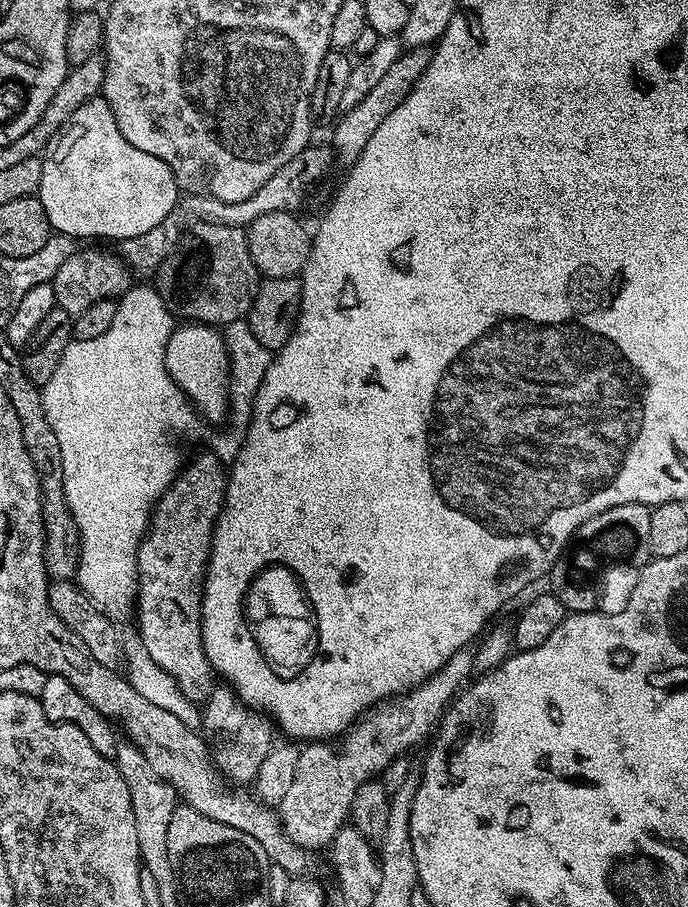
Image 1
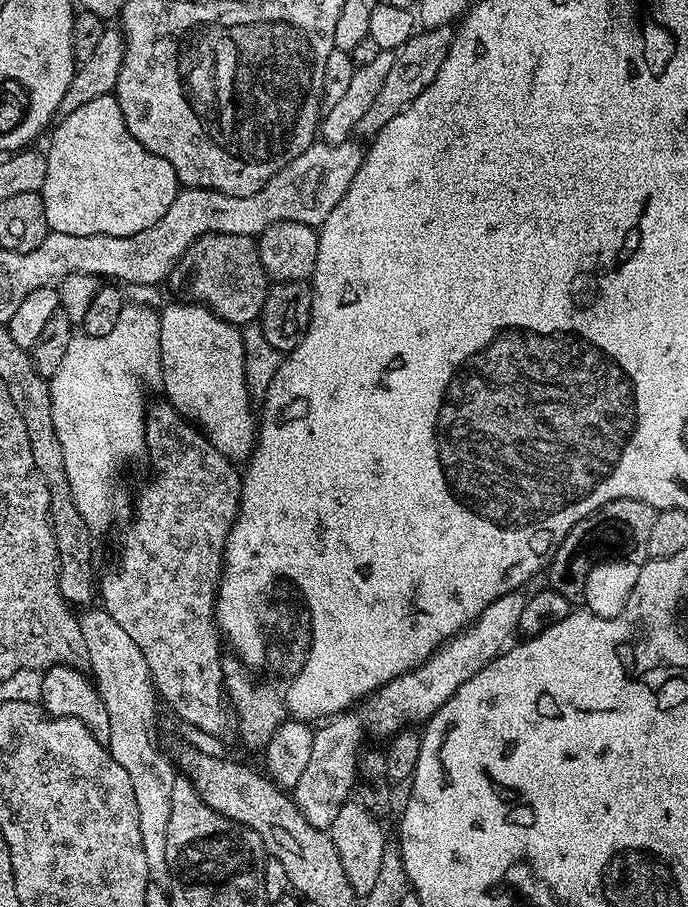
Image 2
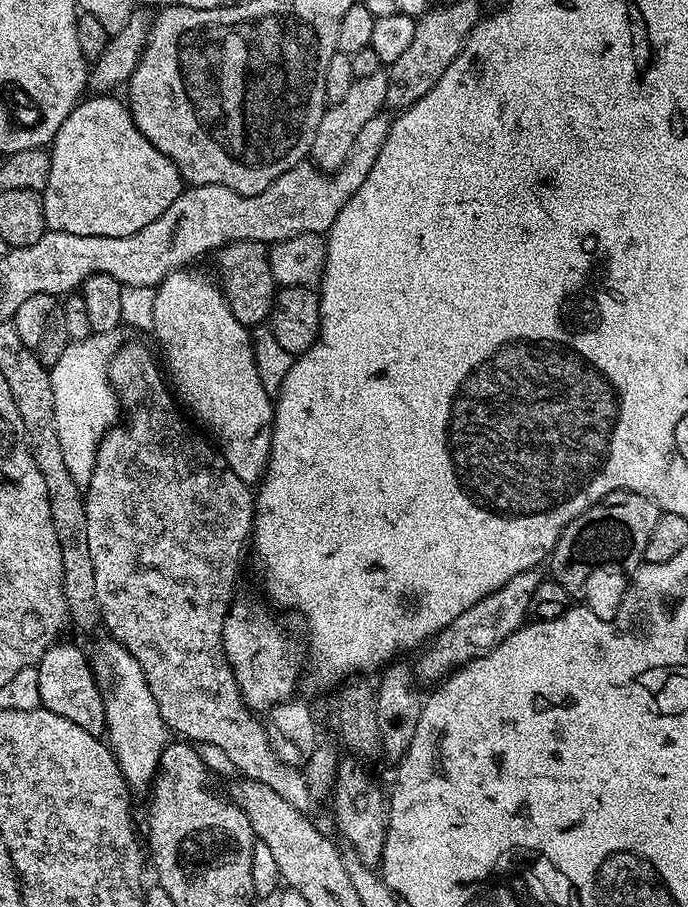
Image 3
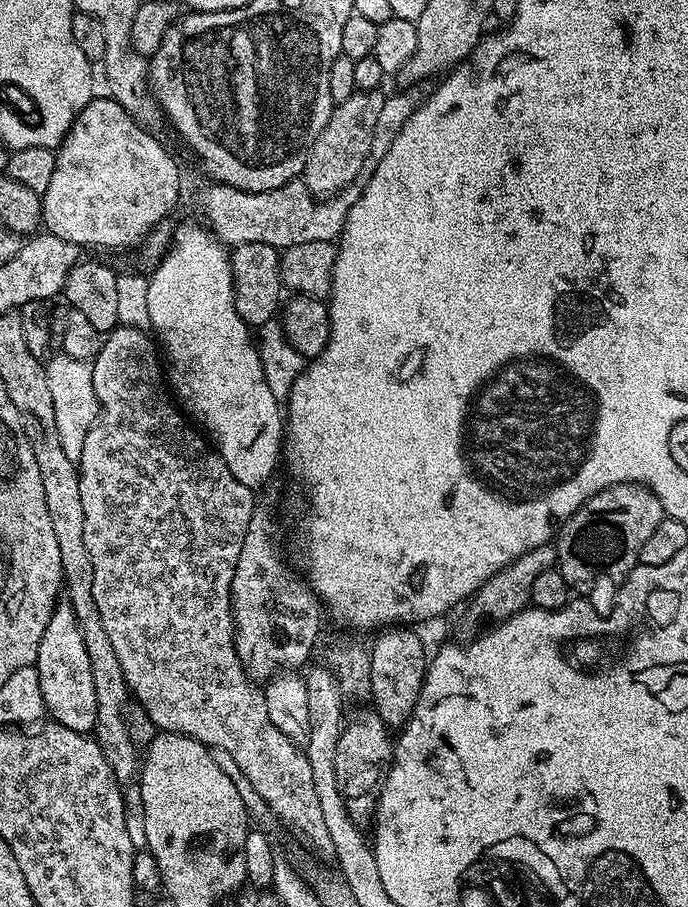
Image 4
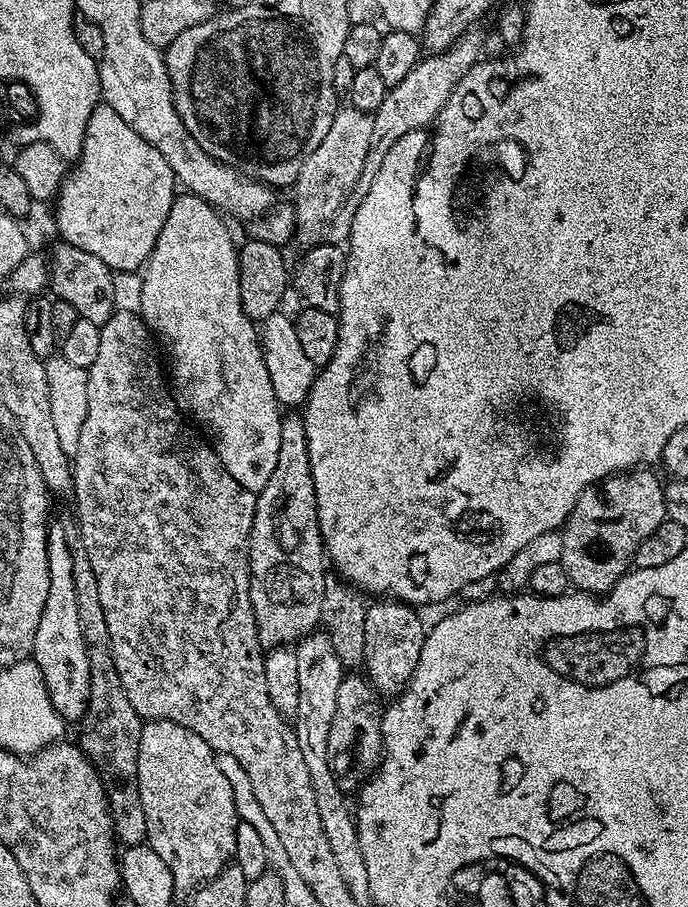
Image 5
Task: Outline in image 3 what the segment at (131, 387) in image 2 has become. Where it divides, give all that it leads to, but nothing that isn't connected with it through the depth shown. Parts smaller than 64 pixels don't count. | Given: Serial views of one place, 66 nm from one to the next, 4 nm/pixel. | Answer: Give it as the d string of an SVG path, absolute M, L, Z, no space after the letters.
M101 332L71 341L66 350L62 350L62 358L58 358L50 370L54 390L54 426L58 430L58 442L62 442L62 458L66 458L70 478L81 486L90 482L98 446L108 429L117 423L121 411L117 389L108 379L108 363L122 343L118 337L116 332Z

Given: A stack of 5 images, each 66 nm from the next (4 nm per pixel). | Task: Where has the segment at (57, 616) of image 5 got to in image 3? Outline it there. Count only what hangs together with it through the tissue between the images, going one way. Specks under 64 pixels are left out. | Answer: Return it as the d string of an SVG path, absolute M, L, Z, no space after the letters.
M57 642L46 650L35 672L38 676L38 694L40 703L46 709L62 718L70 718L74 726L82 726L86 734L103 737L106 732L107 720L105 693L100 692L96 685L98 676L93 665L84 657L84 652L76 644Z

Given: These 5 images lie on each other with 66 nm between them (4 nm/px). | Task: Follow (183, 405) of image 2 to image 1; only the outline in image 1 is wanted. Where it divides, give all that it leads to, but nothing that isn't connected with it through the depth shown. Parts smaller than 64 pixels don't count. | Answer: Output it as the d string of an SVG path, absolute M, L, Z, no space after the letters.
M195 322L181 323L168 340L164 365L172 381L184 391L185 396L191 400L193 408L206 420L207 418L218 420L229 413L229 352L227 345L224 344L223 335L215 327Z

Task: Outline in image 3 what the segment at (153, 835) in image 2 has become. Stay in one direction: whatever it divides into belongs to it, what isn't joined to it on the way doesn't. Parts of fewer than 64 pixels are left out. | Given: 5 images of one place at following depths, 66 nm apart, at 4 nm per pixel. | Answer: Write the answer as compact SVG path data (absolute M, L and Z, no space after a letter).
M113 640L105 641L98 648L96 660L94 656L94 670L100 676L108 674L111 682L104 704L107 720L106 738L129 787L136 792L147 791L160 768L161 755L167 748L170 733L164 719L158 714L158 704L150 693L141 664L120 643Z

